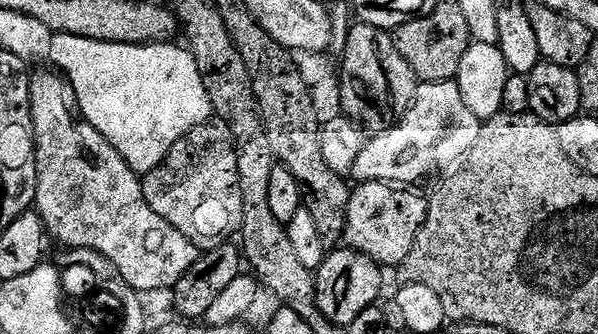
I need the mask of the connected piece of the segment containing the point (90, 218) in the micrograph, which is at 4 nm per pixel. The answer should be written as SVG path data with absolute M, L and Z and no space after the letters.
M43 68L47 69L31 73L31 122L35 132L34 162L37 167L33 205L43 221L48 238L54 244L56 241L64 245L68 251L90 249L102 260L104 257L125 284L139 293L174 290L181 275L185 275L185 271L189 271L189 267L193 267L195 260L201 256L200 246L181 235L177 227L161 219L161 215L149 207L140 174L129 168L121 154L93 126L76 115L77 102L70 81L54 68Z

